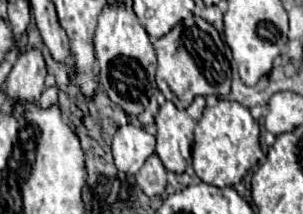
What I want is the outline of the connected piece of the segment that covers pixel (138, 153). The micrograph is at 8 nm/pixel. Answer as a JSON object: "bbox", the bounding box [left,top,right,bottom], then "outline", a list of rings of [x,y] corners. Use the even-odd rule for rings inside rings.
{"bbox":[111,125,155,175],"outline":[[[125,125],[117,129],[111,149],[115,167],[127,175],[135,175],[143,167],[147,157],[155,153],[155,137],[145,129]]]}

